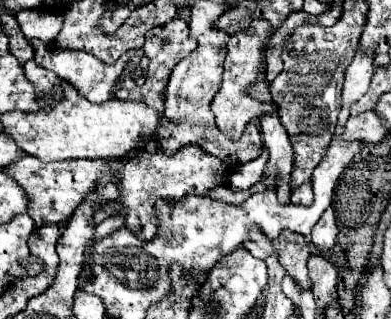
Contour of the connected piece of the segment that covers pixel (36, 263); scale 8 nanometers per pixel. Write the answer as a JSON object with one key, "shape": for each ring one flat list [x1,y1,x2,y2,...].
{"shape":[[27,256,27,258,21,258,21,264,25,266,27,274,29,276,37,276,43,272,43,260,37,258,37,256]]}

